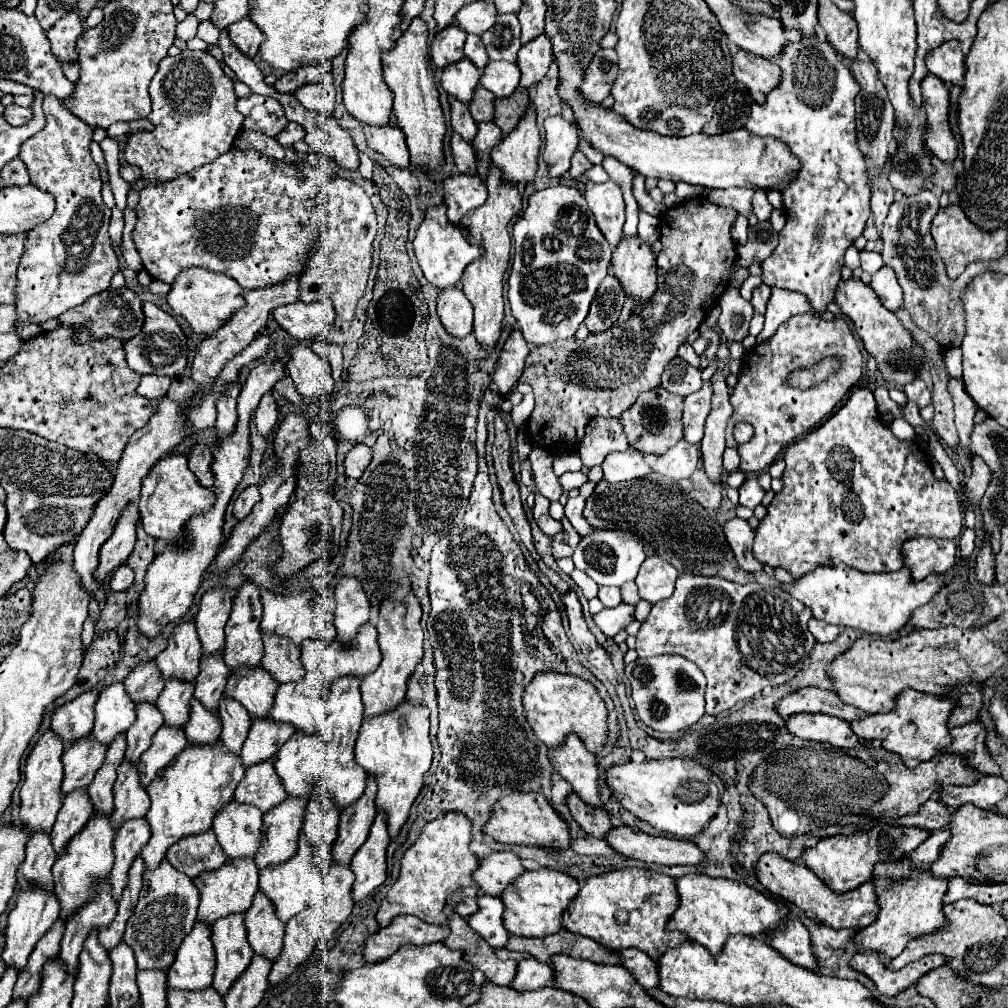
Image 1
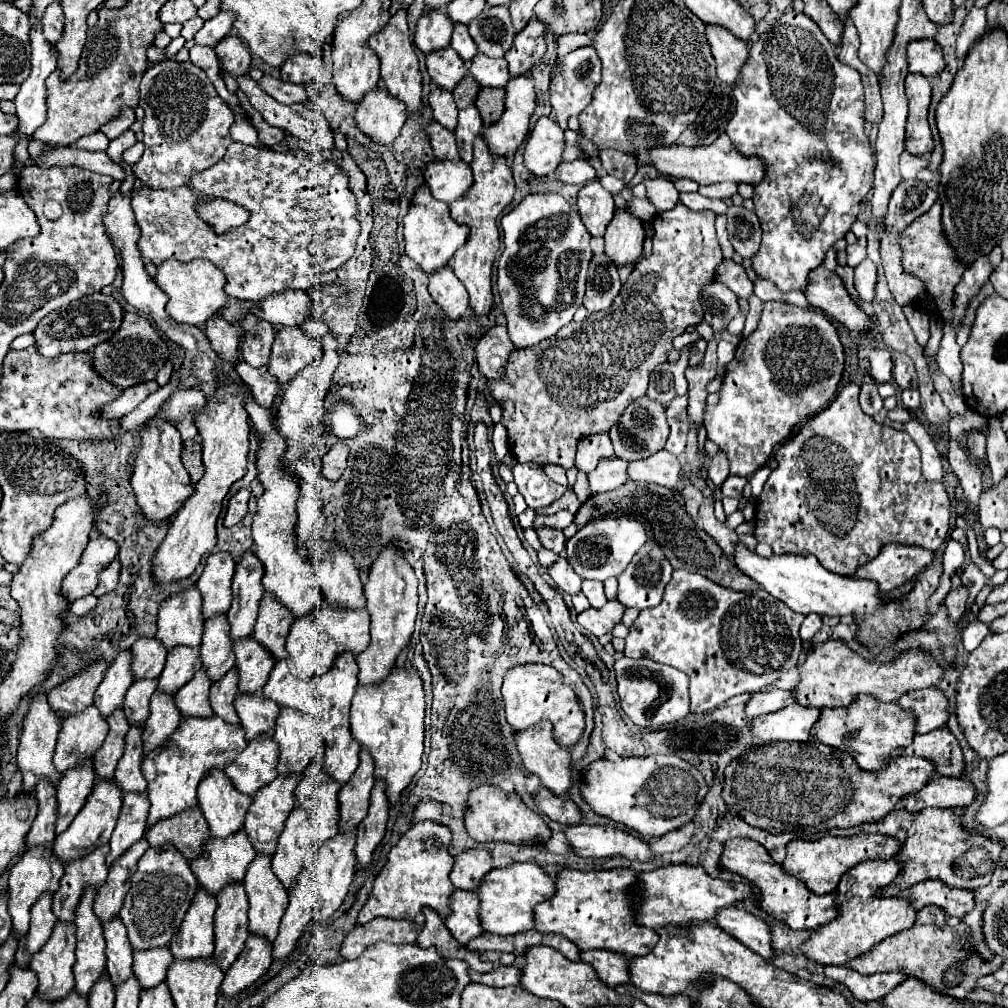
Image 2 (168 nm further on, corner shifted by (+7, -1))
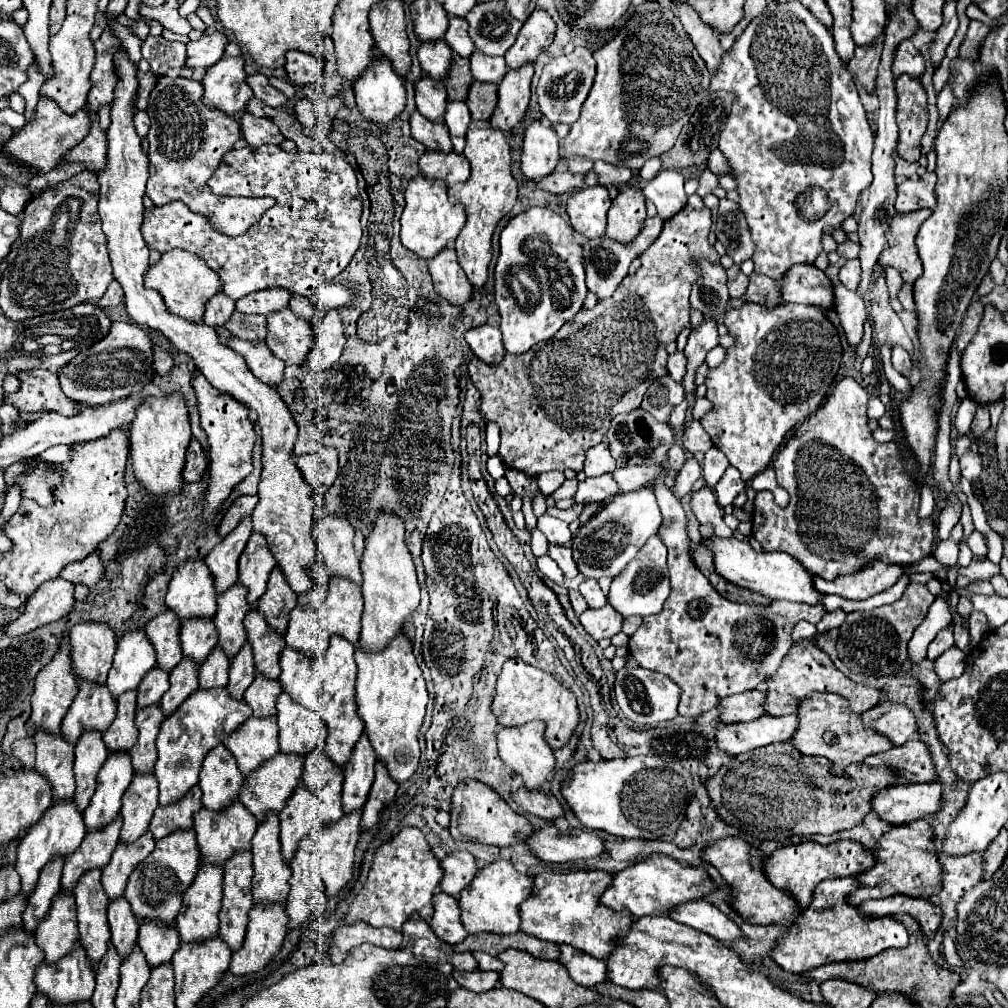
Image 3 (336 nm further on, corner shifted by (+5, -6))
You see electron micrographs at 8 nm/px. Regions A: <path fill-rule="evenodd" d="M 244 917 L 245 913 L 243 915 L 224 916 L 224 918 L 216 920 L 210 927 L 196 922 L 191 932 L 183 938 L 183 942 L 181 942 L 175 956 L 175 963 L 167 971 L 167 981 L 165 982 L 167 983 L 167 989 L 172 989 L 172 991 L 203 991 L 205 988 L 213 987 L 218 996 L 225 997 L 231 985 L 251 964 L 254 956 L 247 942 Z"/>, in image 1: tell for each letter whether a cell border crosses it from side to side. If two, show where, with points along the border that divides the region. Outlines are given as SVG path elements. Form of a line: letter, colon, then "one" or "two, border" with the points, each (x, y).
A: two, border (210, 927), (210, 942), (215, 954), (211, 986)

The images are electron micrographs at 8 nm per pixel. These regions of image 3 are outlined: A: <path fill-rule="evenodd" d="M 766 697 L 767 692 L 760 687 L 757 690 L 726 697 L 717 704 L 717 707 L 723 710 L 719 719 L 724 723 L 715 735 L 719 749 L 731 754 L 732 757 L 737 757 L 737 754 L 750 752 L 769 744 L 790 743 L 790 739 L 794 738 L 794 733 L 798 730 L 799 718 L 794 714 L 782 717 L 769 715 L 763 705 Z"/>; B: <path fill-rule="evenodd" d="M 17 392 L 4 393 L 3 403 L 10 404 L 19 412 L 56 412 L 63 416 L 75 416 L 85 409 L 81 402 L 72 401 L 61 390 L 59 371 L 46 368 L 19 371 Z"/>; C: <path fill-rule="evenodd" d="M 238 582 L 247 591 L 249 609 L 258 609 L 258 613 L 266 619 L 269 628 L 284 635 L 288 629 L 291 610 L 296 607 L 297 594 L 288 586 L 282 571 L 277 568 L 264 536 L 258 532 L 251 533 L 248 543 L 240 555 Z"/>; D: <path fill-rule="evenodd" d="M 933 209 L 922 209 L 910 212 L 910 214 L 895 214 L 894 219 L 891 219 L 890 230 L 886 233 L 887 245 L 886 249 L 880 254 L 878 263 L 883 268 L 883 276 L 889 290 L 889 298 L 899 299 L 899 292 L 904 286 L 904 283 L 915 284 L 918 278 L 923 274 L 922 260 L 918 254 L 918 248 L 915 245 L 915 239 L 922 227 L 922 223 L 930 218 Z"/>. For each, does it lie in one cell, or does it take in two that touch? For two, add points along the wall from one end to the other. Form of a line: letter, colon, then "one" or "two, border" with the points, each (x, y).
A: two, border (769, 715), (761, 715), (750, 721), (724, 724)
B: one
C: two, border (276, 567), (269, 573), (265, 590), (257, 601), (257, 608)
D: two, border (884, 267), (886, 265), (893, 267), (905, 282)

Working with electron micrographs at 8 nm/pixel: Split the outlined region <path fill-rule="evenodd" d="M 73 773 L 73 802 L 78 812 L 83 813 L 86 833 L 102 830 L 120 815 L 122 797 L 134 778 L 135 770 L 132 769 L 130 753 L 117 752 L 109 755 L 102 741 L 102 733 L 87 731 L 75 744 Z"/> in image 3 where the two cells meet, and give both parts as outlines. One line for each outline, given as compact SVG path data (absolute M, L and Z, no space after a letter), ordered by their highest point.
M87 731L75 744L73 802L78 812L84 813L90 804L96 788L98 771L106 762L108 755L108 750L102 741L102 733Z
M130 753L108 755L100 771L90 804L83 813L86 833L102 830L120 815L122 797L134 778Z

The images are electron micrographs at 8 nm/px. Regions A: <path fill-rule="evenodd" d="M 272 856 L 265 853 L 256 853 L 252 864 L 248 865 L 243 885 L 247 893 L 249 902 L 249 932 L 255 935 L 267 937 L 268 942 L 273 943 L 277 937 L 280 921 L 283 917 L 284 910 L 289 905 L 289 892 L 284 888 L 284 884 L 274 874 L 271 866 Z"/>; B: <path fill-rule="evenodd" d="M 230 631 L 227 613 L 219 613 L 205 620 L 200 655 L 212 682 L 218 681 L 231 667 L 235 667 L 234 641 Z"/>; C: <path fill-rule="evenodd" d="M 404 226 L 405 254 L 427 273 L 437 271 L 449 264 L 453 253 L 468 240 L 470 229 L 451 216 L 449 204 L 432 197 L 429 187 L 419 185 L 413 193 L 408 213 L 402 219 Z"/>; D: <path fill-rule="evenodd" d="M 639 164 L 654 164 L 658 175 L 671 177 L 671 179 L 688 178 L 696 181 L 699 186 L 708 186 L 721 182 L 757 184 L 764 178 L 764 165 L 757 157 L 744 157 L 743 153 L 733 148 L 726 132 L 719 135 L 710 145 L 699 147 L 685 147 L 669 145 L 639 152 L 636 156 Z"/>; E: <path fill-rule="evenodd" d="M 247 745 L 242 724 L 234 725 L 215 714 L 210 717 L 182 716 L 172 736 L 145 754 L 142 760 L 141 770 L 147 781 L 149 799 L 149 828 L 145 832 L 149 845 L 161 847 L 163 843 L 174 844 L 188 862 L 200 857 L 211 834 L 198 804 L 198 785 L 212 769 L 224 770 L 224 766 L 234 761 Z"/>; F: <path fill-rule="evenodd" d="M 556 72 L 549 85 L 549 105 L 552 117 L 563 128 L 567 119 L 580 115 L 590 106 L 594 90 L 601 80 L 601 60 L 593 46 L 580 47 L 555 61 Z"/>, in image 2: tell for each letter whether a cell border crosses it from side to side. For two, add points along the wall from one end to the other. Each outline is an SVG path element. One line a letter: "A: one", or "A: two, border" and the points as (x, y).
A: one
B: one
C: one
D: one
E: two, border (197, 804), (175, 815), (157, 820), (149, 826)
F: one

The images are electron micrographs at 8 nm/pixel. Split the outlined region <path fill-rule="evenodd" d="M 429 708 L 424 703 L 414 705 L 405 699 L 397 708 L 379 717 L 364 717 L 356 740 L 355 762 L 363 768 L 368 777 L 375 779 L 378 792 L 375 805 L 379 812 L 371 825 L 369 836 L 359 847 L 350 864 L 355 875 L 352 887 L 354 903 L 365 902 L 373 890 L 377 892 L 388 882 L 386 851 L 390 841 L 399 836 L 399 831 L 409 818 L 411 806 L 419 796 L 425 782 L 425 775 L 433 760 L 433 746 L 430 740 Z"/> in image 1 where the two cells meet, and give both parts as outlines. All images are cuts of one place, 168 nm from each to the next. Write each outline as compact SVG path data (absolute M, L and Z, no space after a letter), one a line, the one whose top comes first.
M405 699L397 708L382 714L379 717L364 717L356 740L354 757L355 762L360 768L363 768L368 777L375 779L378 792L375 799L375 805L378 812L382 812L386 816L386 824L390 841L395 840L399 836L399 831L403 828L403 824L409 818L411 806L415 803L415 799L419 796L425 782L425 775L430 769L433 760L433 746L430 740L429 727L429 708L424 703L414 705Z
M379 812L371 825L369 836L365 843L359 847L350 864L355 875L352 887L352 900L354 903L365 902L373 890L377 892L383 884L388 882L388 867L386 851L390 843L390 836L386 824L386 816Z

